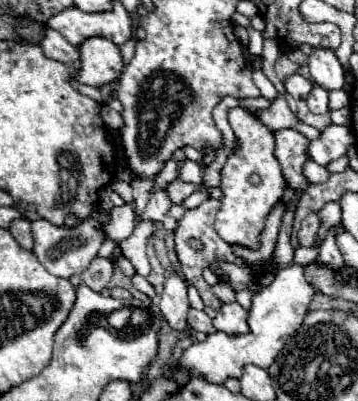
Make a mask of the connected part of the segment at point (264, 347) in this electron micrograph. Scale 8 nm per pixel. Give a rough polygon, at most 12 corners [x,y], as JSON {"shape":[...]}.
{"shape":[[306,265],[280,269],[252,297],[250,333],[212,333],[174,379],[238,379],[268,369],[300,329],[316,287]]}

